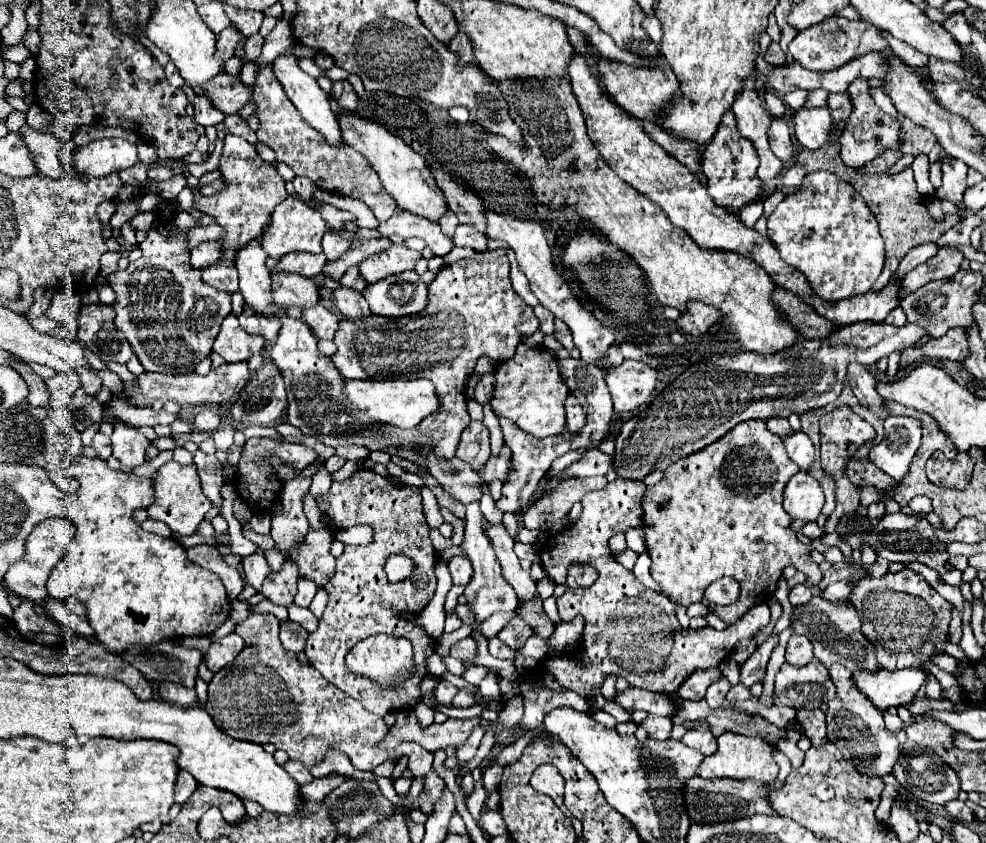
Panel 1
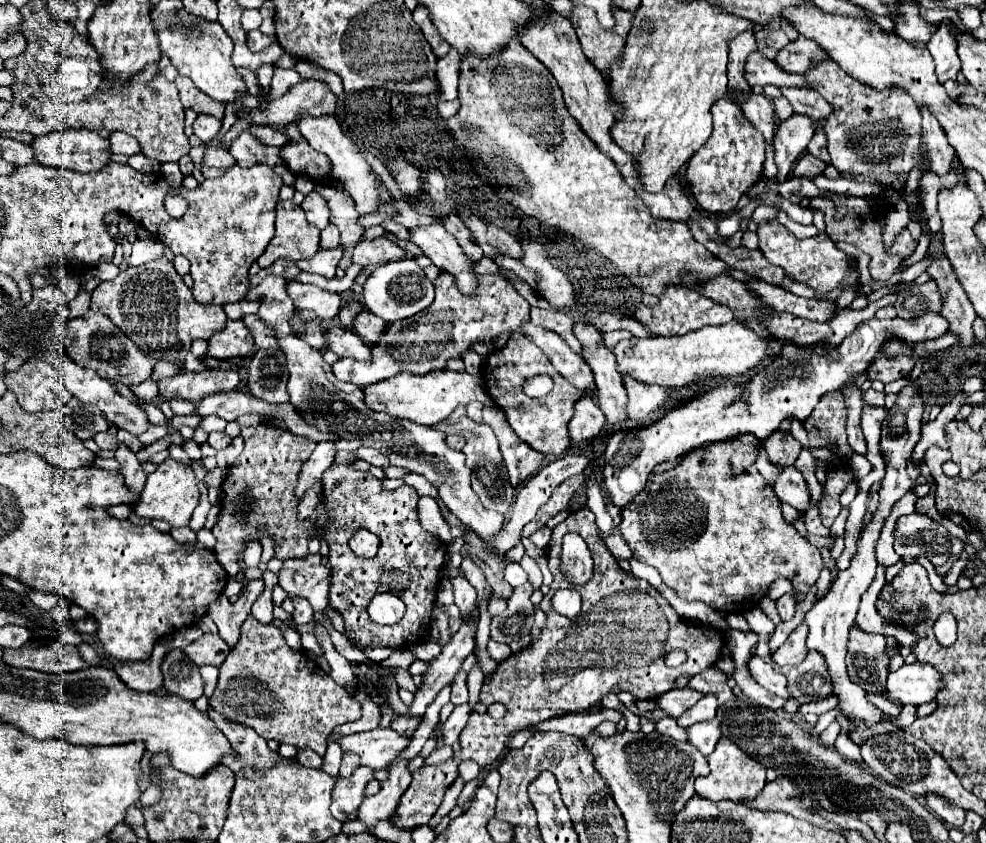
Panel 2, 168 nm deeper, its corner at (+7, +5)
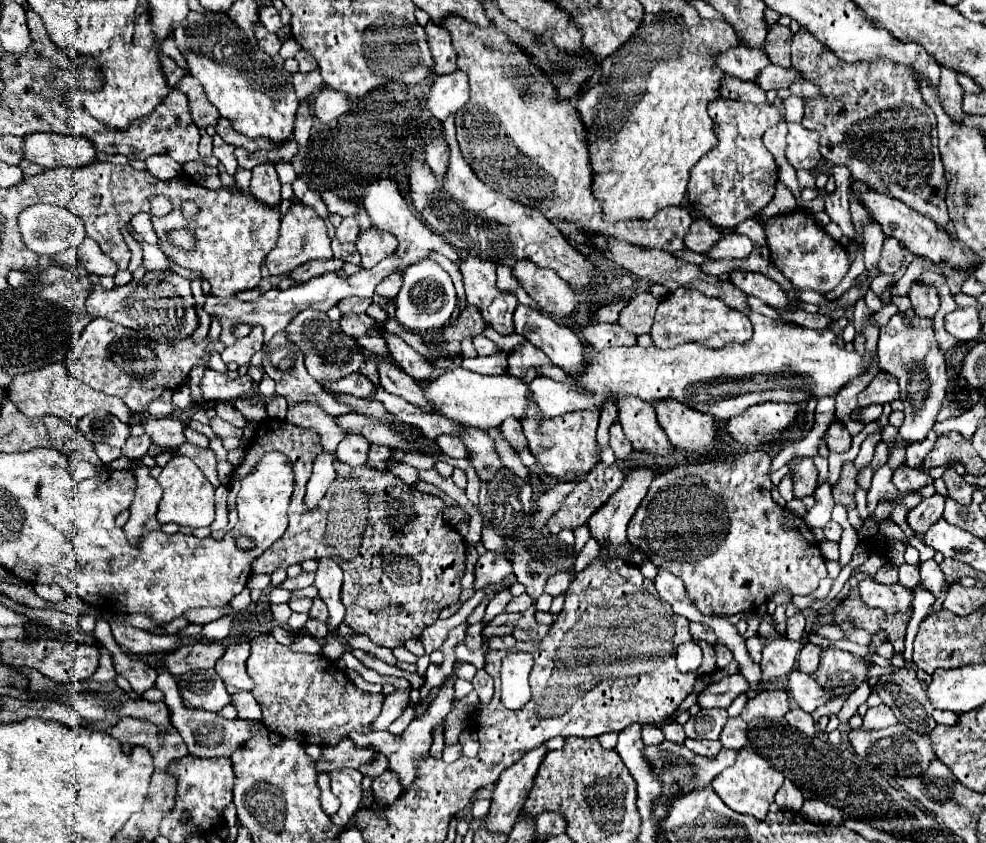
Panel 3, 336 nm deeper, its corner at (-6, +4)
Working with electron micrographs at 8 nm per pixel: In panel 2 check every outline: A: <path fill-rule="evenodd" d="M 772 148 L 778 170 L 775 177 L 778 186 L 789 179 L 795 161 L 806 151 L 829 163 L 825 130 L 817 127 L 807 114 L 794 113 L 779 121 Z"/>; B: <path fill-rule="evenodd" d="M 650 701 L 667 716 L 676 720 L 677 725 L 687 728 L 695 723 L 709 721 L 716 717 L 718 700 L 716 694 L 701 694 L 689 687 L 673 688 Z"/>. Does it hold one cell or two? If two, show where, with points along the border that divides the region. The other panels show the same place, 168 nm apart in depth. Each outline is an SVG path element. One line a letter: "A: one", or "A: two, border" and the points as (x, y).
A: two, border (817, 127), (808, 142), (806, 150)
B: two, border (703, 694), (689, 707), (676, 720)

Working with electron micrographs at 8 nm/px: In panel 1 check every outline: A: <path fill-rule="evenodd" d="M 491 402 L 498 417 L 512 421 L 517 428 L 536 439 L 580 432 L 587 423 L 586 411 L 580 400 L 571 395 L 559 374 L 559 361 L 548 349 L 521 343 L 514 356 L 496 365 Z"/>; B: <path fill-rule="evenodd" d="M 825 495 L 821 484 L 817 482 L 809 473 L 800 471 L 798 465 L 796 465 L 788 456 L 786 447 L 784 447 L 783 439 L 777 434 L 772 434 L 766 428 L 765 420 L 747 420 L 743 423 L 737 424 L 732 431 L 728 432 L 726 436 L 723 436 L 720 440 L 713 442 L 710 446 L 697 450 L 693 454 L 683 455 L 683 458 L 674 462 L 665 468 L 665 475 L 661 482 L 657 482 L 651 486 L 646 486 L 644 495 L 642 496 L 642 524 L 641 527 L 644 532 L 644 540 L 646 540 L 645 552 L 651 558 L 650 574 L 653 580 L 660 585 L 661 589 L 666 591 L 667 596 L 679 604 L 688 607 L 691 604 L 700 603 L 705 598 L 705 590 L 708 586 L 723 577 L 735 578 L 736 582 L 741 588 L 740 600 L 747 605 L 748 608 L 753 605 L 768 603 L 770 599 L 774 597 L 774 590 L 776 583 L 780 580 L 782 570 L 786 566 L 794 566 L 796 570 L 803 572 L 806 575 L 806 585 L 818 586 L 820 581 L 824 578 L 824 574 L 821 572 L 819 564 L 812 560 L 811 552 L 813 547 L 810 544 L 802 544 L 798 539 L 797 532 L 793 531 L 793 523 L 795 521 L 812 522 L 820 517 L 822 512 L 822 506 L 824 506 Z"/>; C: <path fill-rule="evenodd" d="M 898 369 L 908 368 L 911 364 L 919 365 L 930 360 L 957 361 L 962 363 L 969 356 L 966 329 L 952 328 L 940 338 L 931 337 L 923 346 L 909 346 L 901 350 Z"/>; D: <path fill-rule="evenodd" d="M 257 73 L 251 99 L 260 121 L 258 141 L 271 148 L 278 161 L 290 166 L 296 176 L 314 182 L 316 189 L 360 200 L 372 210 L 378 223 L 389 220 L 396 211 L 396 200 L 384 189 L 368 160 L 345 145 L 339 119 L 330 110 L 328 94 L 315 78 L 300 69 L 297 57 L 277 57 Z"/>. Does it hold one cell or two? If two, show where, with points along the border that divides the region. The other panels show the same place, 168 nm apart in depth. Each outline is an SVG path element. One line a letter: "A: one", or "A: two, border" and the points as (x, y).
A: two, border (570, 395), (565, 399), (564, 403), (566, 433)
B: two, border (799, 471), (785, 484), (782, 494), (783, 508), (794, 521)
C: one
D: two, border (272, 64), (272, 73), (299, 115), (326, 142), (333, 146), (344, 145)

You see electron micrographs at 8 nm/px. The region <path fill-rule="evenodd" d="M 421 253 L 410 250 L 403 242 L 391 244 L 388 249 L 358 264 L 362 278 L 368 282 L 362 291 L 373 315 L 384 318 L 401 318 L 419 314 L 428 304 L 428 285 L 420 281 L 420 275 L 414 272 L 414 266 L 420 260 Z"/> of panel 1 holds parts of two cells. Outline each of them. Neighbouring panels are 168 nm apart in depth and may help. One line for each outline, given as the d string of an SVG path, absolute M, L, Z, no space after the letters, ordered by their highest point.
M400 242L400 244L391 244L384 252L362 260L357 268L362 278L371 284L383 278L399 275L404 271L414 270L420 258L420 252L410 250Z
M414 270L377 280L361 293L373 315L401 318L419 314L428 304L428 285L420 281Z

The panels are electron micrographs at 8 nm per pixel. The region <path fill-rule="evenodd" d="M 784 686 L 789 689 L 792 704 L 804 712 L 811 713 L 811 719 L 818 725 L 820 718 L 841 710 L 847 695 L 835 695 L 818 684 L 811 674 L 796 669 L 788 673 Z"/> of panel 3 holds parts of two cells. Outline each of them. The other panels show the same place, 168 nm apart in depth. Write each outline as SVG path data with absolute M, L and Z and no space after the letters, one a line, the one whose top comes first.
M797 668L788 673L784 686L789 689L792 704L806 713L815 712L817 708L835 698L835 694L822 688L811 674L800 672Z
M835 695L835 698L830 701L830 703L823 704L822 707L816 709L815 712L811 713L811 719L814 723L818 725L820 718L823 716L830 716L835 714L837 711L841 710L847 695Z

